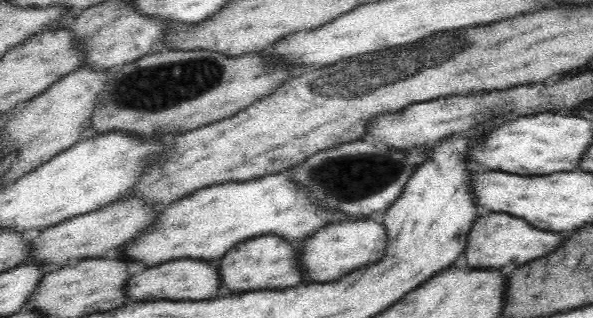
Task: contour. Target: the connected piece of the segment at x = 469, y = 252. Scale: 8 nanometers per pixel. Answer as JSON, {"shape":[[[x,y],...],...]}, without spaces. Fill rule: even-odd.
{"shape":[[[491,213],[485,217],[479,217],[475,225],[471,227],[471,233],[467,235],[465,255],[470,265],[479,268],[499,269],[507,265],[525,265],[529,261],[547,257],[555,253],[565,241],[568,235],[559,235],[551,231],[535,229],[527,221],[519,217],[511,217],[509,213]]]}

